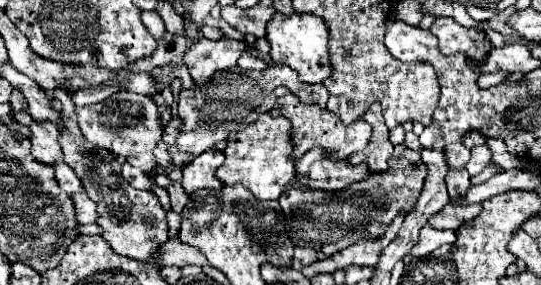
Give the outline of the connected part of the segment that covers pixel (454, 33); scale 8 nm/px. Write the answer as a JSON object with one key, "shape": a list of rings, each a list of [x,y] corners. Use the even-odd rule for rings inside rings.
{"shape":[[[451,17],[435,19],[429,30],[437,36],[439,50],[443,54],[463,52],[469,58],[479,60],[492,49],[488,36],[481,36],[475,28],[465,28],[465,26],[457,24]],[[483,46],[485,46],[485,54],[483,54]]]}

